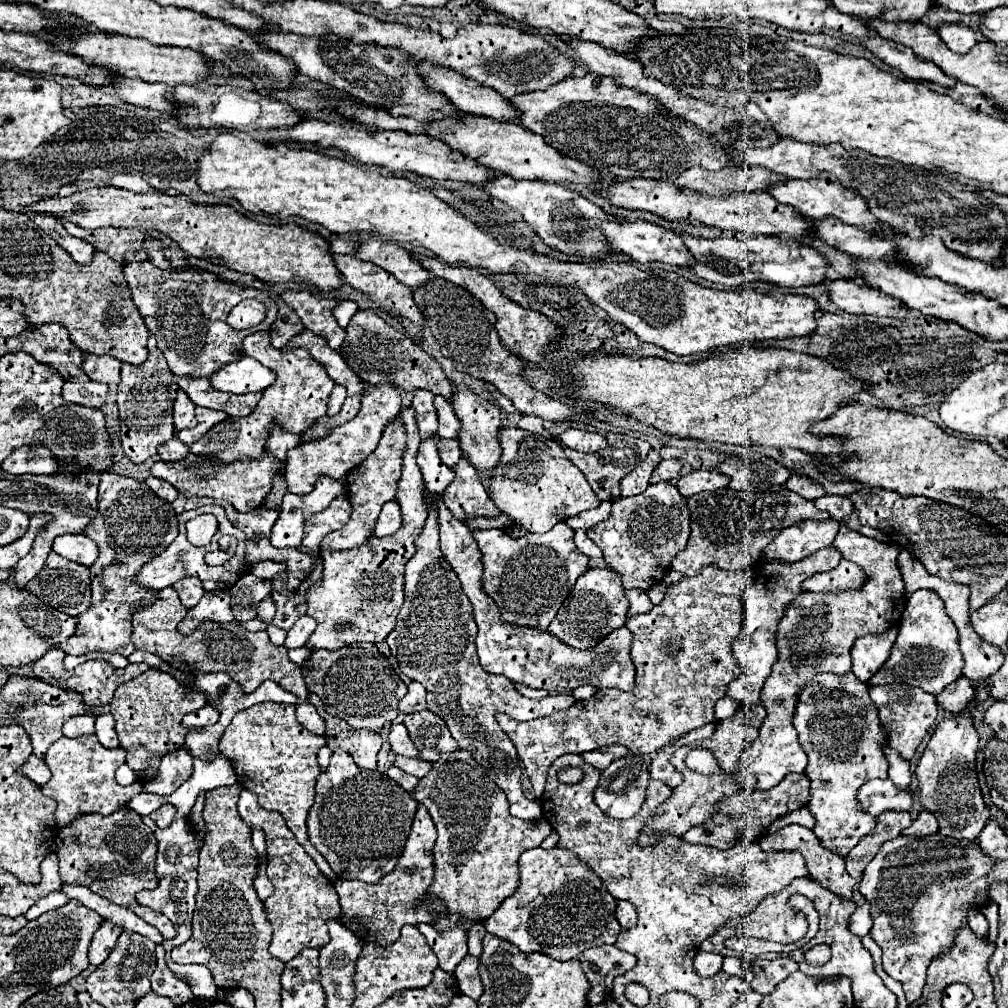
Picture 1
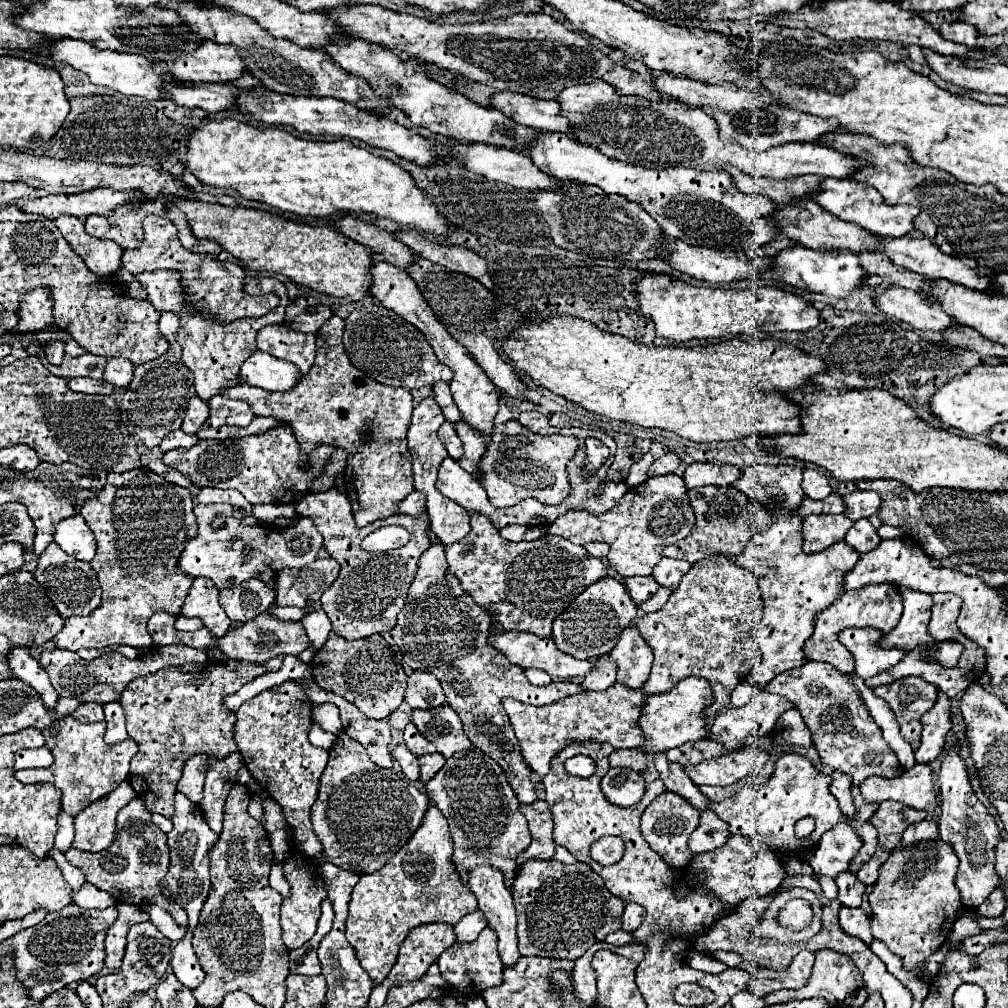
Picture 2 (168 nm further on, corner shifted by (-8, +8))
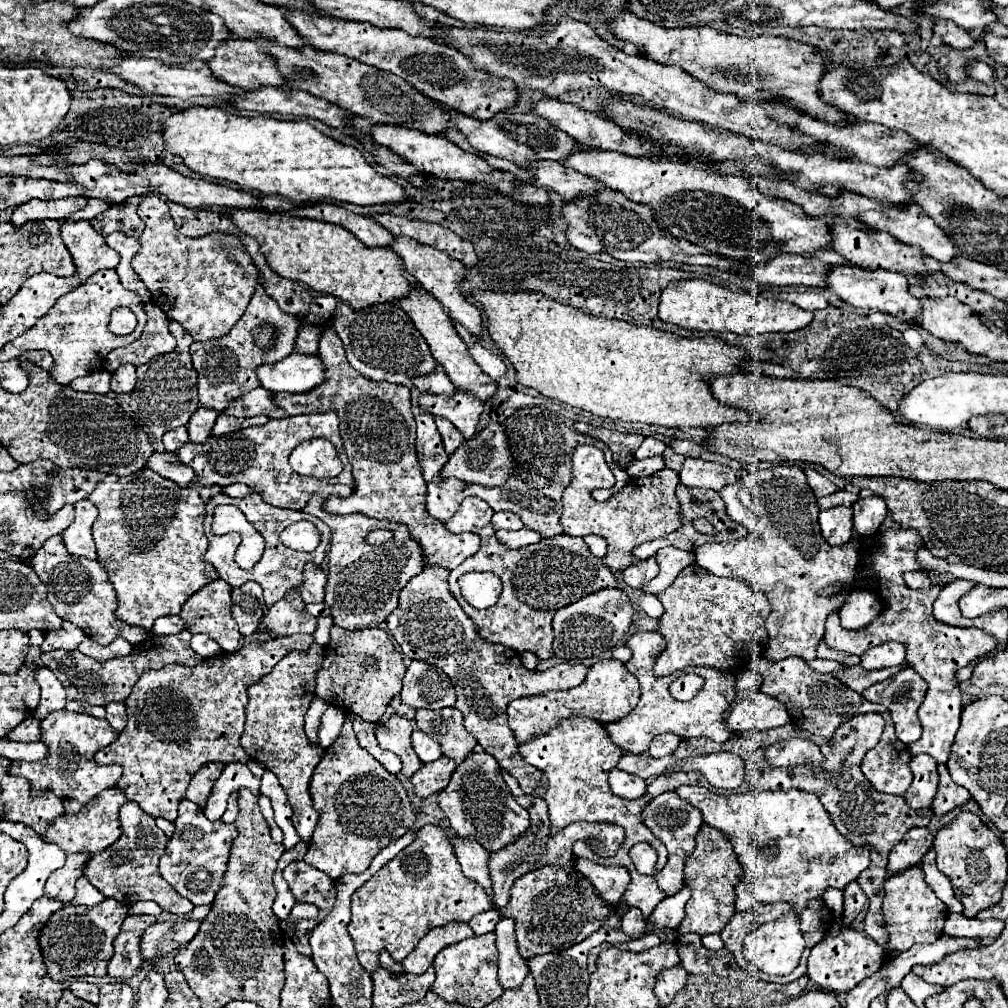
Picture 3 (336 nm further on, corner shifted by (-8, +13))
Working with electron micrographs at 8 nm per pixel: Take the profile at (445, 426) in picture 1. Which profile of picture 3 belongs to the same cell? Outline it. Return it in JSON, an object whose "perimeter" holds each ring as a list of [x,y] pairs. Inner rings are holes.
{"perimeter":[[[438,366],[436,372],[426,374],[426,376],[418,376],[414,378],[416,388],[422,394],[440,394],[440,396],[450,396],[452,392],[456,392],[456,388],[452,386],[450,378],[444,374],[444,368]]]}

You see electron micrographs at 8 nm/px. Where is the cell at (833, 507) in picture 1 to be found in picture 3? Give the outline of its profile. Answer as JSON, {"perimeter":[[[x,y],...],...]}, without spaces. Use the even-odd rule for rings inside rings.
{"perimeter":[[[878,494],[858,498],[858,502],[852,504],[854,510],[854,530],[858,534],[876,534],[878,526],[884,522],[888,510],[884,504],[884,498]]]}

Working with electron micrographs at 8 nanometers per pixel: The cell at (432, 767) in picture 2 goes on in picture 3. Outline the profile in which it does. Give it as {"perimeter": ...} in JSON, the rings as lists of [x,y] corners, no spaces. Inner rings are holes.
{"perimeter":[[[446,756],[438,758],[436,762],[422,764],[422,768],[410,778],[412,786],[414,786],[414,792],[424,798],[424,796],[430,796],[434,792],[444,790],[444,786],[448,784],[454,768],[456,768],[456,762],[452,762]]]}

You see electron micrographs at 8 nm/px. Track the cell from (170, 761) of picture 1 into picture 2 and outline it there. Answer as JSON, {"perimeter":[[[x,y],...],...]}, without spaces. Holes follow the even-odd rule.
{"perimeter":[[[196,755],[194,759],[188,759],[188,765],[184,767],[184,773],[178,781],[178,791],[184,793],[192,803],[202,801],[206,771],[208,771],[208,755]]]}

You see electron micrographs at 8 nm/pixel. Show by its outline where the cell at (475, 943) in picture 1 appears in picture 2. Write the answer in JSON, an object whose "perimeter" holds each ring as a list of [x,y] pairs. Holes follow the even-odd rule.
{"perimeter":[[[486,927],[476,941],[472,941],[472,943],[454,943],[452,947],[448,947],[440,955],[438,967],[440,967],[440,975],[444,977],[444,981],[452,989],[462,993],[464,997],[468,997],[468,995],[476,997],[476,995],[482,995],[490,987],[502,985],[504,965],[500,963],[500,957],[498,957],[498,951],[496,951],[496,931]]]}

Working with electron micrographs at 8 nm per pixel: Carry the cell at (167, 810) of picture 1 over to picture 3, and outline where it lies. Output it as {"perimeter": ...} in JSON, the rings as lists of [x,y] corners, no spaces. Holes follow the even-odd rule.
{"perimeter":[[[292,634],[290,638],[248,644],[234,654],[220,652],[194,668],[168,664],[162,670],[146,670],[124,702],[128,714],[124,732],[106,750],[102,748],[94,760],[98,764],[120,764],[124,768],[116,786],[126,792],[128,800],[138,802],[146,814],[176,820],[178,802],[186,794],[188,780],[202,764],[246,764],[250,760],[240,746],[246,722],[246,690],[268,674],[288,652],[304,652],[312,642],[312,634]]]}

